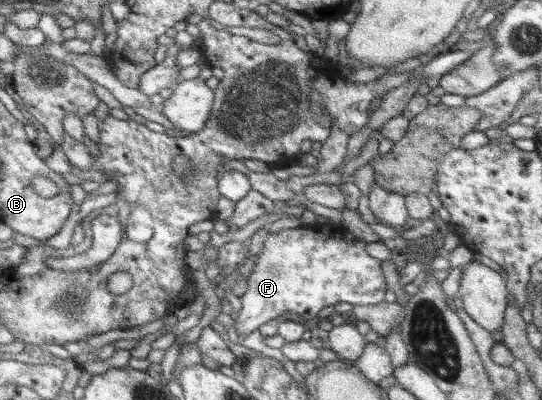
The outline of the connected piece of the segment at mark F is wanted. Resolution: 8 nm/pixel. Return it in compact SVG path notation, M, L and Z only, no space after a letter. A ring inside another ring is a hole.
M309 222L297 228L283 228L273 236L268 234L262 245L262 250L257 253L257 260L253 271L247 279L245 292L239 298L241 310L237 313L232 326L232 338L236 341L247 337L259 325L269 319L281 319L281 314L289 311L296 313L303 319L317 316L323 307L335 303L349 303L352 306L375 305L383 300L386 291L383 272L379 267L380 261L372 258L365 252L363 240L353 240L352 235L342 225L332 225L324 222L317 224Z

